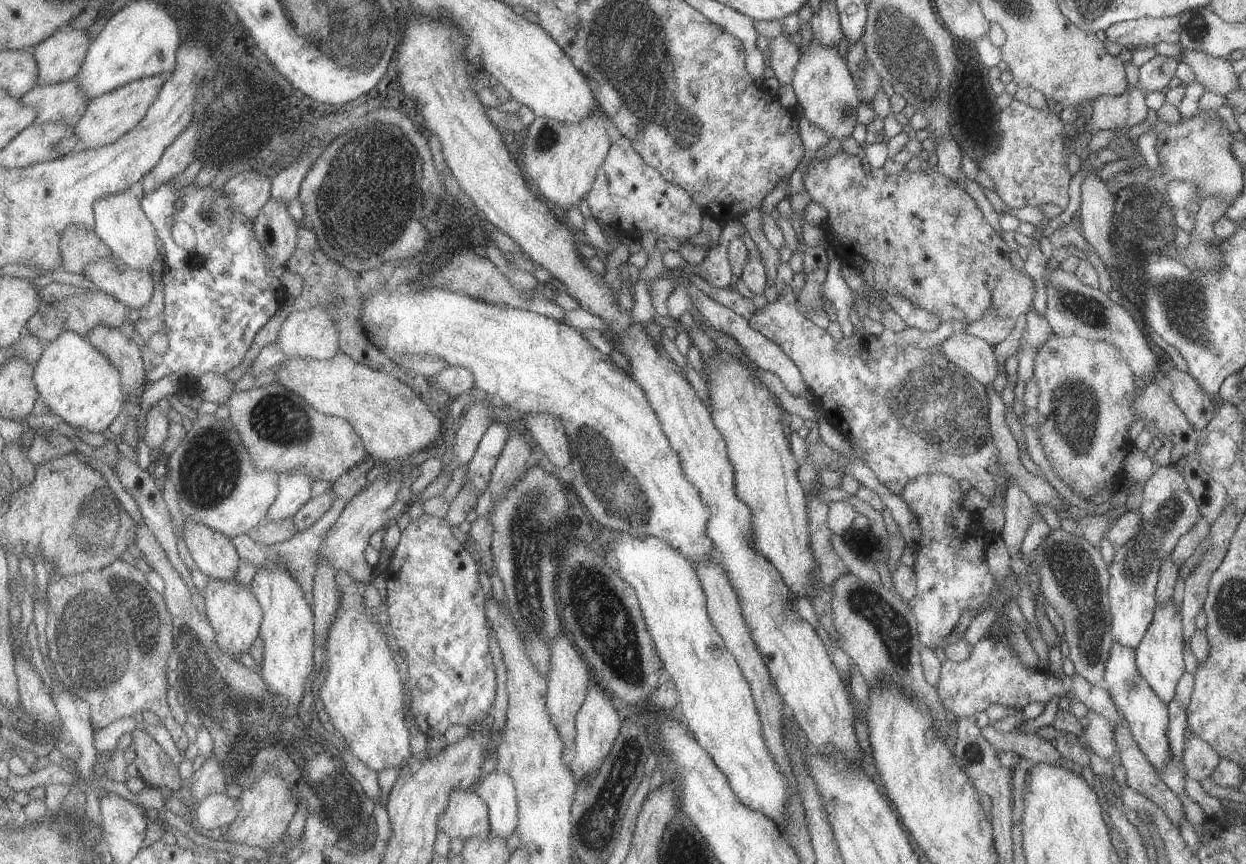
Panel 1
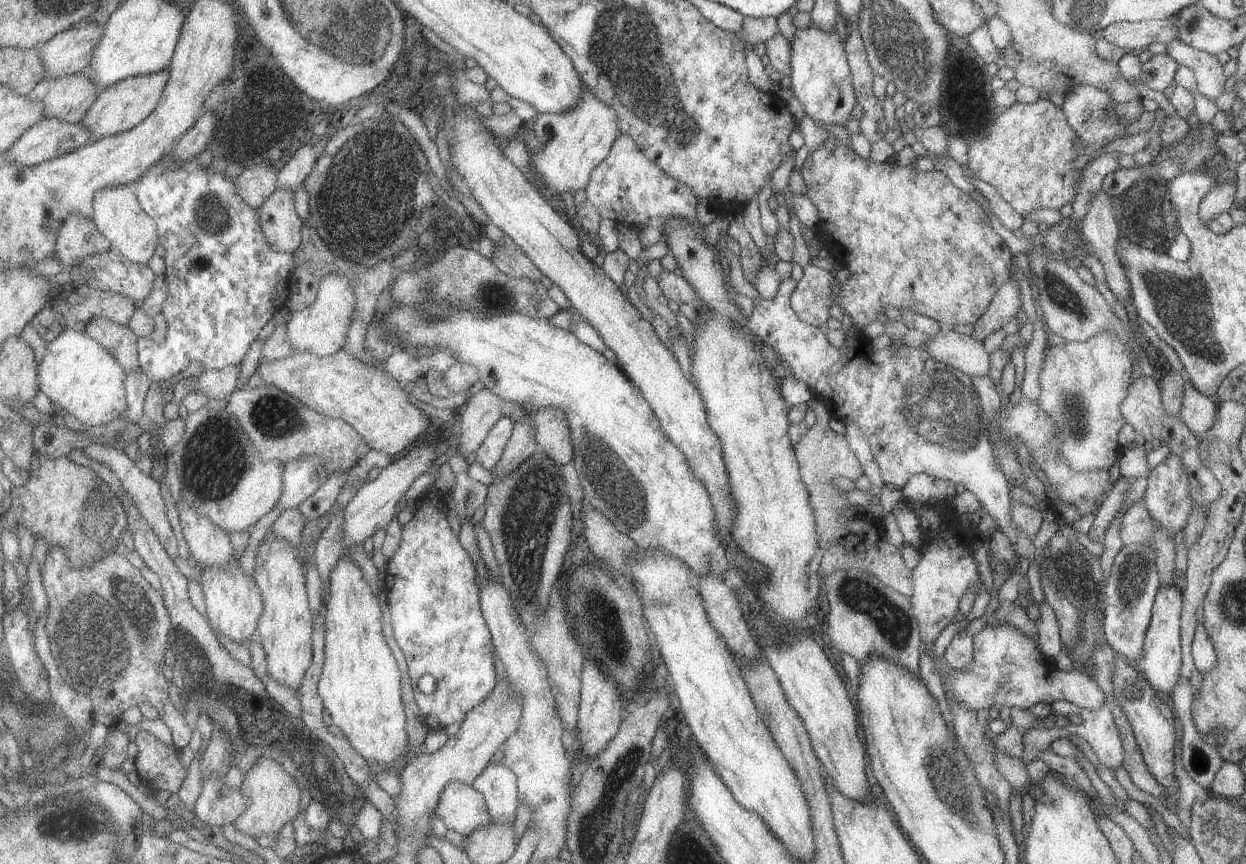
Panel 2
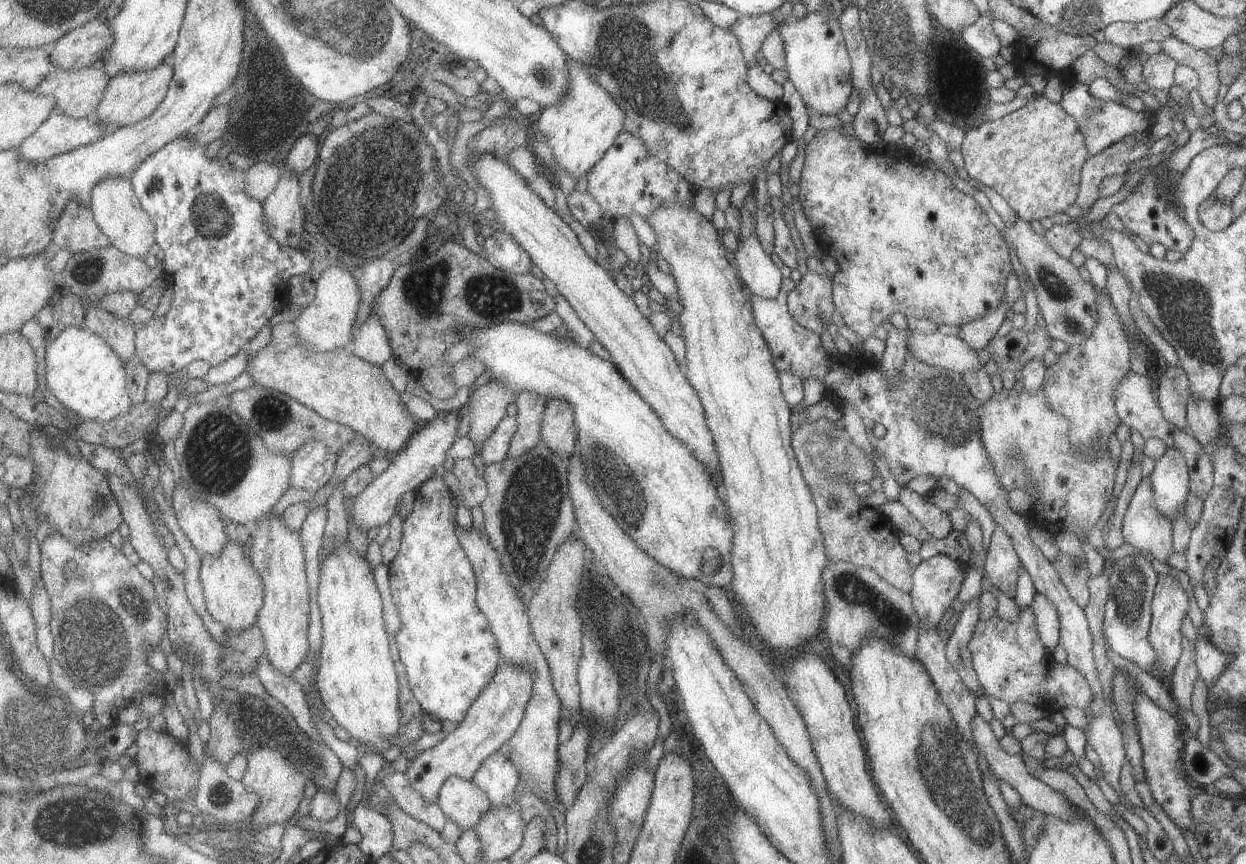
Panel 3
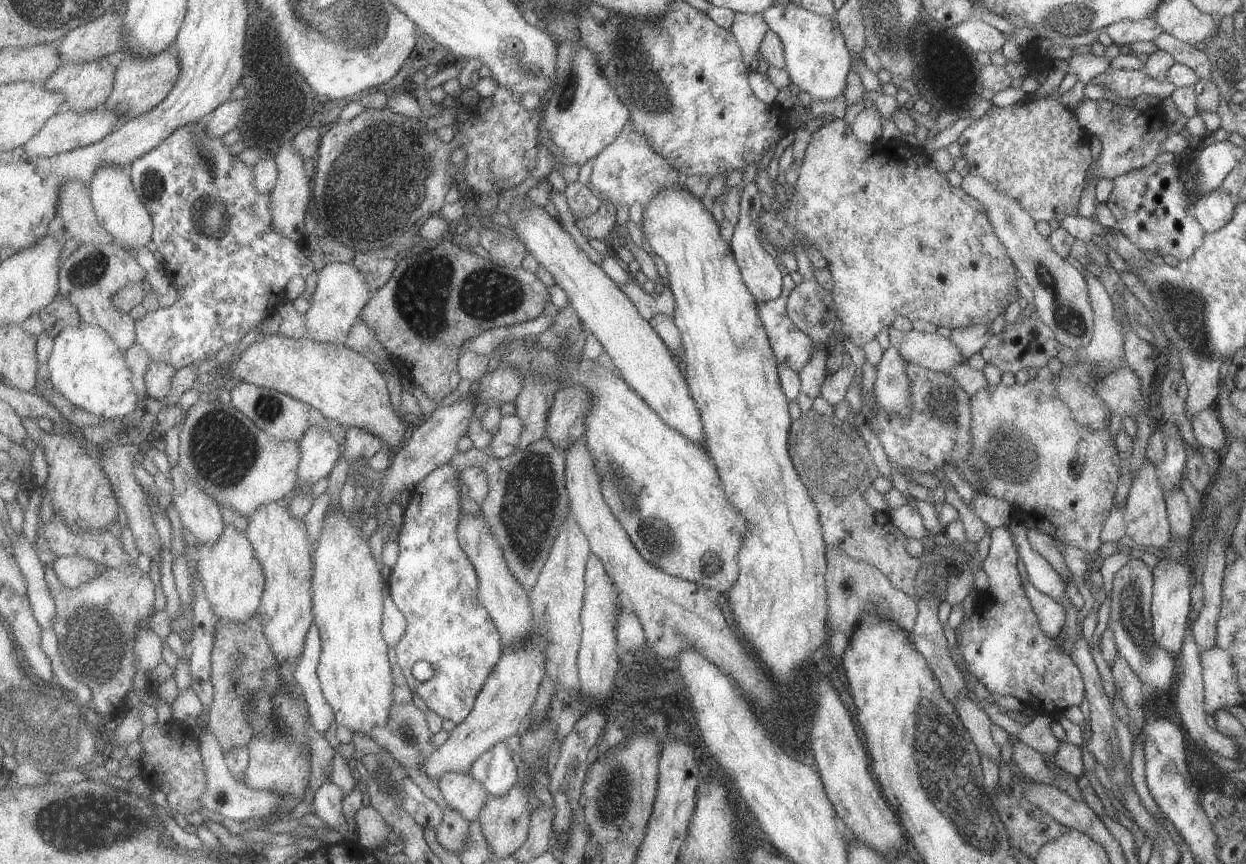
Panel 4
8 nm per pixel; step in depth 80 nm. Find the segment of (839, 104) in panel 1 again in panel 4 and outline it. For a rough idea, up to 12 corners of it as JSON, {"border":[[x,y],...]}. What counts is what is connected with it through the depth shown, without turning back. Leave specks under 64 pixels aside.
{"border":[[801,3],[761,16],[790,82],[812,100],[843,95],[850,54],[837,22]]}

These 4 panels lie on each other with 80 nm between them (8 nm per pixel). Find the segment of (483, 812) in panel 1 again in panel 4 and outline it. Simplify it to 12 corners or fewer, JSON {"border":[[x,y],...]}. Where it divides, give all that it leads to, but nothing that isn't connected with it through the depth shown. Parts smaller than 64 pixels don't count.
{"border":[[469,773],[437,780],[442,797],[467,822],[488,792]]}

